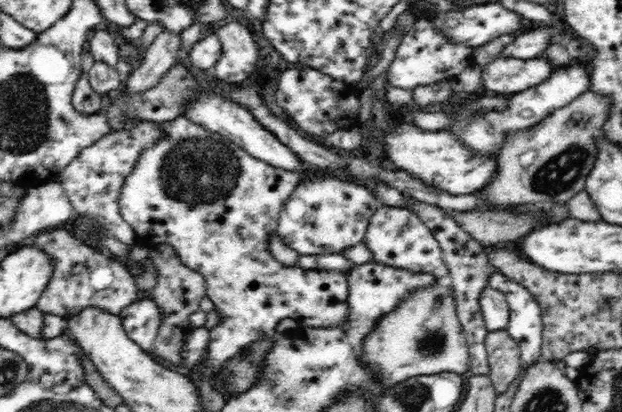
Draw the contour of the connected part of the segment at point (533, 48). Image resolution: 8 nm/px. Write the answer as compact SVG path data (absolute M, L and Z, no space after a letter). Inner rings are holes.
M547 28L535 29L527 33L516 34L514 40L508 46L505 46L500 57L506 58L528 58L542 57L543 52L552 43L551 38L563 33L562 28Z

